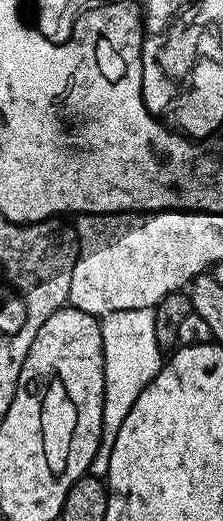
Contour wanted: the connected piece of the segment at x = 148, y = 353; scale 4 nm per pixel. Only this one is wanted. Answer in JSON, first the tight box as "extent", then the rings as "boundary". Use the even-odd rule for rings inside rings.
{"extent":[90,309,162,476],"boundary":[[[122,309],[100,319],[102,333],[102,353],[104,354],[104,404],[102,405],[102,433],[98,453],[90,468],[91,474],[107,476],[110,469],[110,449],[114,449],[114,437],[118,437],[118,429],[122,429],[122,421],[126,421],[130,409],[134,409],[134,401],[138,401],[138,393],[154,381],[162,366],[162,349],[158,345],[158,337],[154,337],[154,310]]]}

